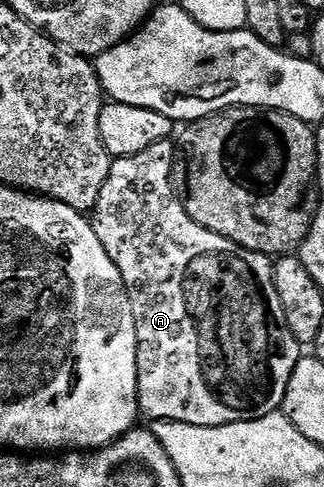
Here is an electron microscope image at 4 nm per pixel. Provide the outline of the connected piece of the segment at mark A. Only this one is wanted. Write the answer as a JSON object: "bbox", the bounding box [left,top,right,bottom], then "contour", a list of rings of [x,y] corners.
{"bbox":[93,140,301,426],"contour":[[[171,140],[158,142],[145,148],[145,152],[137,152],[128,158],[114,159],[93,211],[97,240],[101,240],[105,252],[109,252],[113,264],[117,264],[133,304],[133,320],[137,324],[139,409],[144,419],[157,422],[180,422],[194,426],[224,426],[234,422],[252,422],[266,414],[274,414],[282,407],[287,385],[293,376],[293,368],[297,368],[301,357],[301,343],[295,339],[293,332],[289,332],[289,324],[281,308],[281,296],[277,296],[272,259],[261,252],[246,250],[245,247],[217,232],[209,232],[209,228],[201,228],[201,224],[197,224],[197,220],[189,216],[184,199],[175,198],[175,186],[171,183],[171,165],[175,162],[177,146],[173,143]]]}

